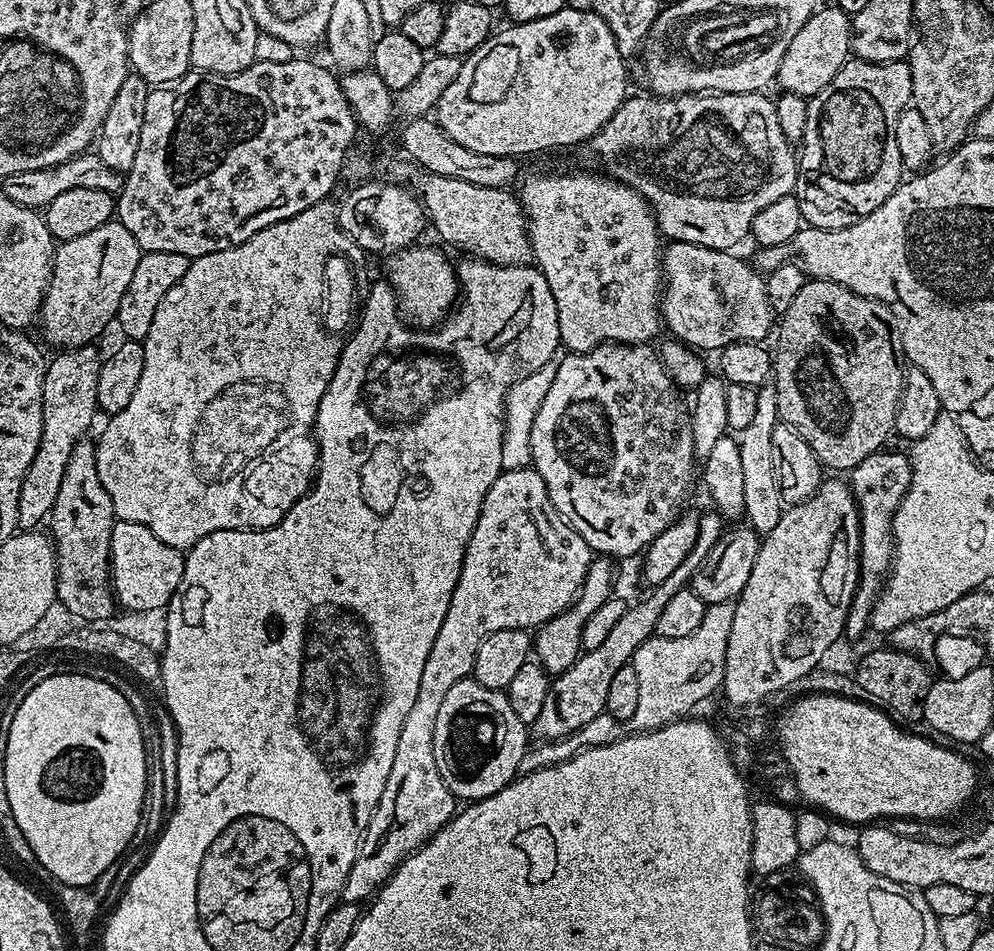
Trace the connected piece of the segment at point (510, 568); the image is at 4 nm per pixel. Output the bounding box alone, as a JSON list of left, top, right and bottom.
[340,466,594,905]

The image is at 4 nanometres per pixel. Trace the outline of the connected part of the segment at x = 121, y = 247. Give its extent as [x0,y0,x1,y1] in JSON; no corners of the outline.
[38,222,141,350]

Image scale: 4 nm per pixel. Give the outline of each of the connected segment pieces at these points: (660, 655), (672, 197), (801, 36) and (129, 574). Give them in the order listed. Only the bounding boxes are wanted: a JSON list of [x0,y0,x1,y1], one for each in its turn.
[[630,603,734,730],[586,92,798,252],[776,6,852,98],[110,520,185,612]]

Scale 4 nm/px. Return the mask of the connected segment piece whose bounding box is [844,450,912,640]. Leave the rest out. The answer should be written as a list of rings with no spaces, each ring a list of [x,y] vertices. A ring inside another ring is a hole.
[[[881,450],[862,458],[858,466],[851,469],[850,487],[852,497],[860,511],[860,581],[856,584],[856,593],[844,623],[844,636],[856,640],[870,628],[872,607],[878,594],[884,588],[884,582],[892,570],[892,558],[896,543],[892,540],[892,519],[912,481],[912,461],[900,452]]]

